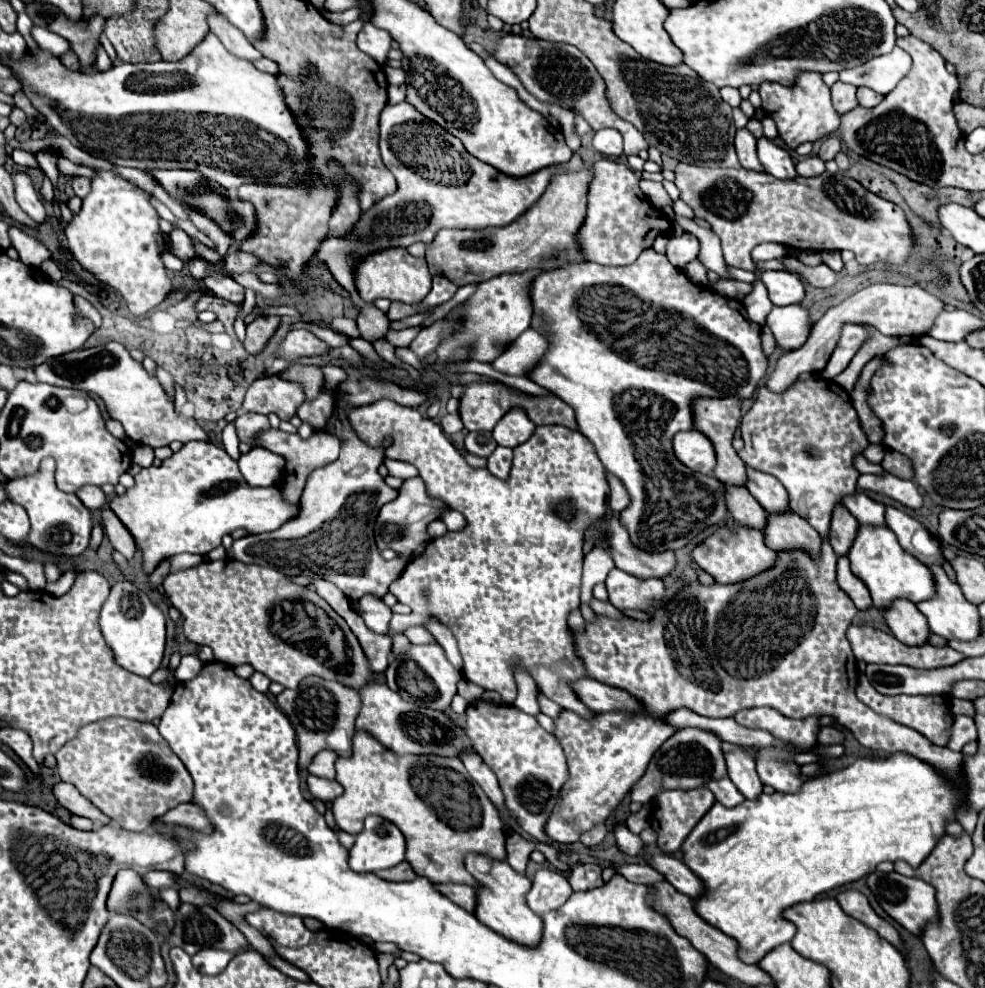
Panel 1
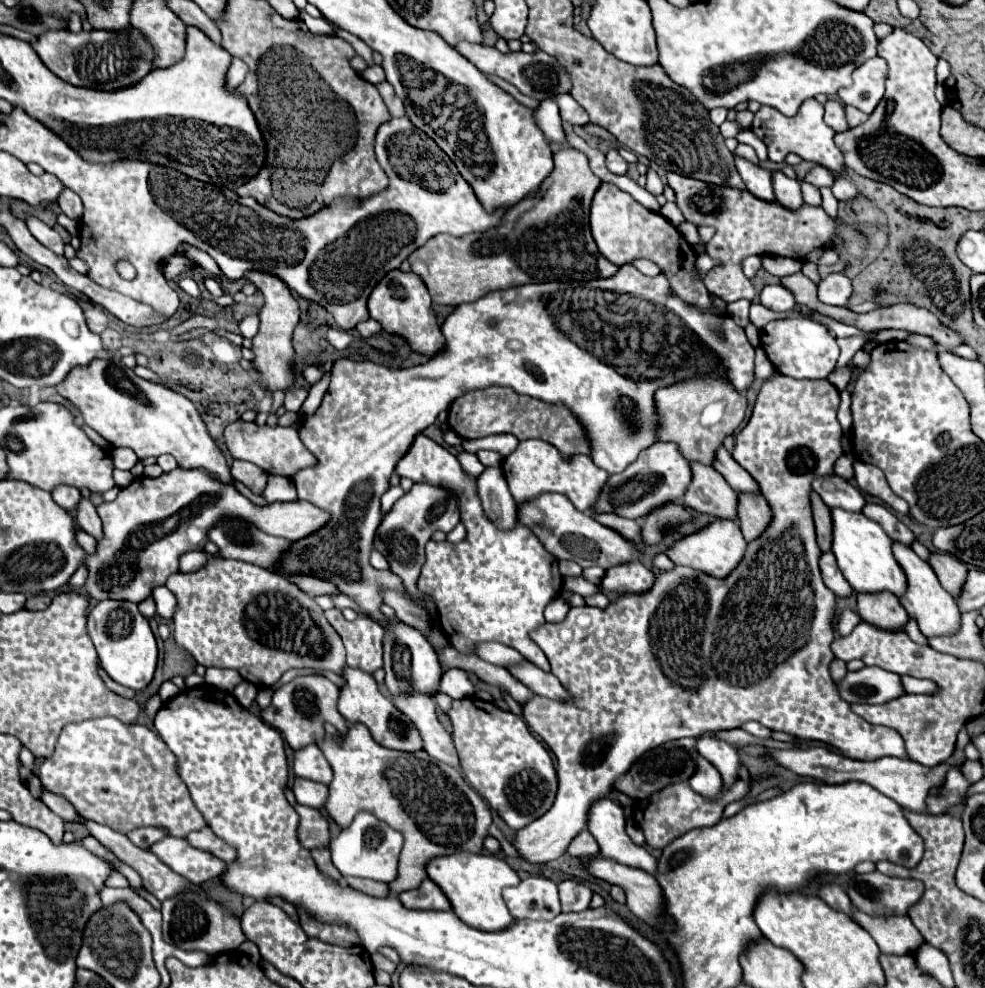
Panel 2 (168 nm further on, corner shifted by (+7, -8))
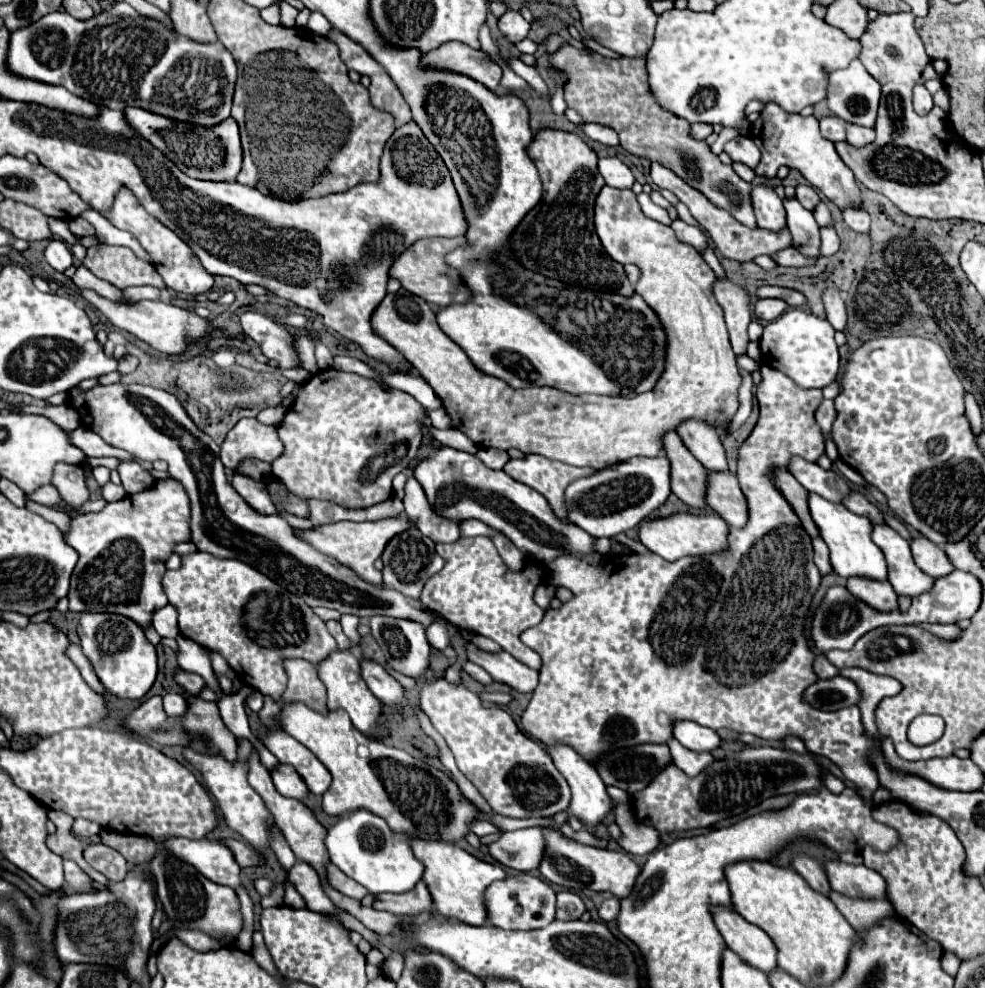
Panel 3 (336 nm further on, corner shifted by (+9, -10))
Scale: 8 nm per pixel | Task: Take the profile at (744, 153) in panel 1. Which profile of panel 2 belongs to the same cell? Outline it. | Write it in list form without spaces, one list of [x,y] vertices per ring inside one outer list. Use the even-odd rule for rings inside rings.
[[[734,155],[734,161],[736,161],[736,169],[746,185],[746,189],[760,197],[760,199],[774,199],[774,193],[772,193],[772,181],[770,181],[770,171],[762,169],[760,165],[754,165],[750,163],[748,159],[740,157],[740,155]]]

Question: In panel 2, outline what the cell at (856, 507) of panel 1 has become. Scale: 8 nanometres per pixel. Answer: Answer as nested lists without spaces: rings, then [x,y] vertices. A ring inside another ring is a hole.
[[[838,475],[816,479],[812,487],[828,507],[842,507],[844,511],[860,513],[866,505],[866,499],[862,497],[862,493],[852,483],[848,483]]]

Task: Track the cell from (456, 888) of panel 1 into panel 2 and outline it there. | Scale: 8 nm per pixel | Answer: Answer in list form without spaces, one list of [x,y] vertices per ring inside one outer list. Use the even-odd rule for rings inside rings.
[[[426,879],[418,889],[404,891],[398,897],[408,909],[436,909],[436,911],[452,909],[444,891],[430,879]]]

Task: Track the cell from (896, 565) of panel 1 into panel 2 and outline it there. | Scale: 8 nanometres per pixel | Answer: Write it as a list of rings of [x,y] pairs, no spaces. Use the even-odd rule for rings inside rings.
[[[832,509],[832,521],[834,521],[832,553],[836,555],[838,567],[842,569],[852,589],[856,593],[890,591],[896,597],[902,597],[904,589],[908,589],[906,575],[892,555],[892,539],[884,533],[884,529],[862,513],[850,513],[842,509]]]

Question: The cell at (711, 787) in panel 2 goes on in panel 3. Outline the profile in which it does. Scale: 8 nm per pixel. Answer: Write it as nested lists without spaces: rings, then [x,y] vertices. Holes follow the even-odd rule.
[[[676,739],[666,741],[666,745],[670,747],[670,755],[672,755],[672,763],[676,767],[680,767],[686,775],[696,777],[704,767],[708,767],[714,757],[710,753],[698,753],[698,751],[690,751],[686,747],[682,747]]]

